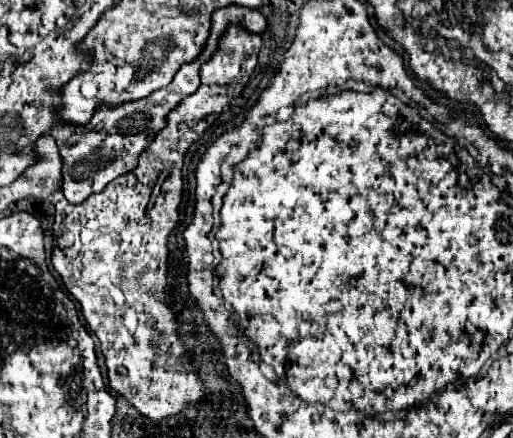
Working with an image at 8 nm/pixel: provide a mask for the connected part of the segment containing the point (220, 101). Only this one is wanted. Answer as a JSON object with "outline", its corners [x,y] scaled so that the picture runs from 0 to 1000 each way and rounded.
{"outline":[[[444,71],[429,116],[405,144],[398,144],[390,162],[390,203],[359,226],[359,235],[335,253],[335,263],[327,263],[327,290],[304,308],[296,336],[273,354],[265,390],[222,409],[199,441],[172,450],[164,463],[140,468],[140,482],[125,491],[125,527],[117,527],[117,537],[101,537],[101,605],[121,632],[129,660],[156,692],[175,756],[195,774],[195,797],[211,842],[211,879],[250,920],[257,920],[273,947],[296,961],[339,952],[355,943],[370,920],[394,920],[405,906],[402,884],[378,847],[370,820],[351,820],[366,797],[351,779],[351,737],[343,737],[343,719],[320,678],[327,632],[324,559],[327,537],[347,514],[347,477],[359,441],[359,354],[366,349],[366,336],[417,285],[437,244],[483,194],[487,171],[503,148],[503,116],[511,103],[515,94],[507,80],[483,80],[483,71]]]}

